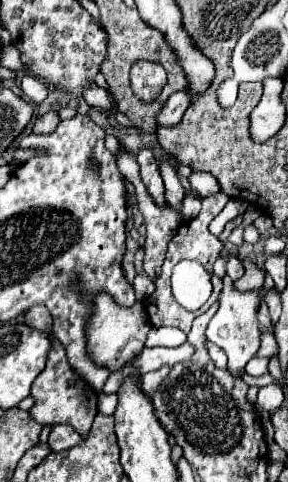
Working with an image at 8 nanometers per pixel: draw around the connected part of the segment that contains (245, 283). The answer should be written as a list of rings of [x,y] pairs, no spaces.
[[[241,259],[243,267],[245,267],[245,275],[241,279],[237,279],[233,285],[241,291],[249,291],[249,289],[259,289],[265,281],[265,271],[259,269],[253,261],[249,259]]]

